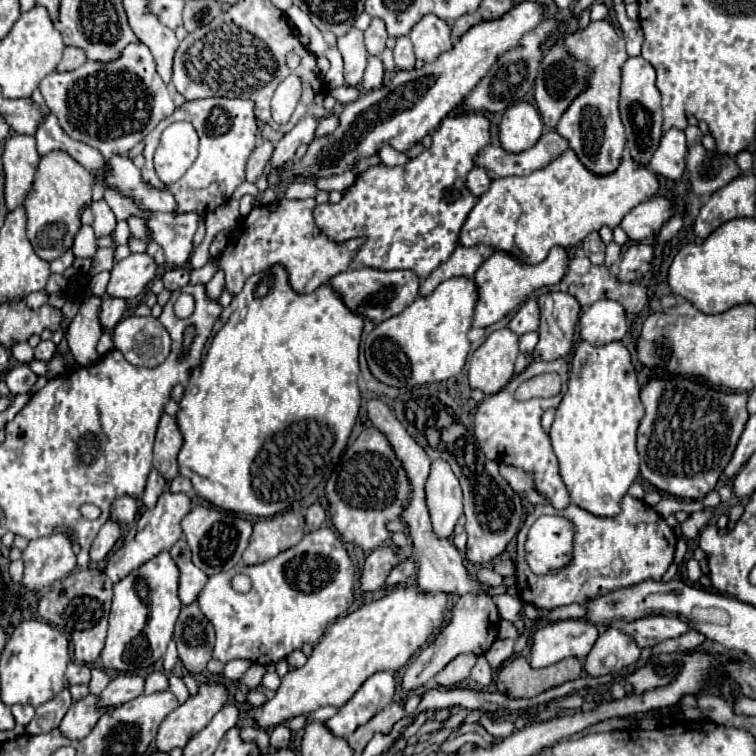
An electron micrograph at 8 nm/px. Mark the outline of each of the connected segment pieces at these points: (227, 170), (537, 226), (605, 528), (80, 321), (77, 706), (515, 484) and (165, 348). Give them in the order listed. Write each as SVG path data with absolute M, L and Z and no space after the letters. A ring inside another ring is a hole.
M212 97L212 99L198 99L198 101L186 101L180 109L174 111L168 119L164 119L150 135L146 135L144 143L144 159L146 165L142 167L142 177L146 183L154 187L164 187L162 181L156 177L152 157L160 141L160 133L174 121L192 121L194 129L198 131L200 137L200 155L194 161L192 169L186 171L186 175L168 185L168 189L174 193L178 209L180 211L198 211L198 213L208 213L220 207L222 203L232 197L234 189L244 181L244 169L250 153L256 147L256 117L254 117L254 105L246 99L226 99L226 97Z
M566 149L560 157L550 161L546 167L532 171L530 175L522 177L504 177L490 183L490 189L478 199L474 209L468 213L466 223L460 229L458 243L464 247L474 245L488 245L496 251L504 251L518 261L526 265L536 265L542 259L546 259L548 251L552 247L574 247L584 241L584 237L592 231L598 231L602 225L616 227L624 219L628 211L632 211L638 203L650 199L658 191L658 177L652 171L646 171L646 167L638 167L632 159L622 159L618 171L614 175L592 175L578 163L578 157L574 151Z
M630 495L622 499L622 513L614 519L594 517L576 505L570 505L562 511L550 505L536 505L534 511L528 513L526 521L522 523L516 539L516 591L524 603L532 603L538 609L554 609L572 603L584 603L600 595L612 593L616 589L638 585L646 579L660 581L674 559L674 549L678 541L674 529L668 527L666 521L652 507L646 507L644 501L638 501ZM540 515L562 515L575 525L572 560L558 573L548 573L544 577L532 573L524 559L526 531Z
M92 295L86 303L82 303L78 315L72 319L66 333L68 347L76 363L82 367L92 365L100 359L96 351L98 339L102 335L102 327L98 327L98 303L100 303L100 297L96 295Z
M86 695L78 703L74 703L58 727L60 733L72 741L84 739L96 725L98 717L104 713L102 709L96 707L96 701L98 701L96 695Z
M500 465L500 475L510 483L510 487L516 493L524 493L534 489L534 483L530 483L530 475L522 475L522 471L514 471L514 467Z
M126 317L112 333L114 347L138 367L156 367L170 353L170 335L154 317Z

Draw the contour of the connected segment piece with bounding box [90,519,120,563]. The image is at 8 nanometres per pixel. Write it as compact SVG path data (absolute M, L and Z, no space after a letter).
M112 519L106 521L100 529L100 533L96 535L92 549L90 549L90 561L100 563L106 559L106 555L112 551L112 547L116 545L116 541L120 539L120 527L118 523L114 523Z

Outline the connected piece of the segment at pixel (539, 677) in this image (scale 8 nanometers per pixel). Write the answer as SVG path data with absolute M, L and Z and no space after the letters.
M514 657L514 665L502 665L496 679L496 689L510 699L536 697L566 681L574 681L582 675L582 663L574 657L534 671L524 657Z

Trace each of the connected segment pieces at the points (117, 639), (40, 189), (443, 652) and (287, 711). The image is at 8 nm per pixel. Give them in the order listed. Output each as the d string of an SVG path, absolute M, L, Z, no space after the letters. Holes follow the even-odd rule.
M164 551L114 585L114 601L108 617L108 637L100 653L102 669L114 669L120 673L144 673L150 665L164 657L180 609L182 603L178 599L178 567L174 567L170 553ZM140 635L144 635L148 645L140 645Z
M52 151L42 157L36 181L26 197L24 209L28 215L28 239L36 251L36 255L44 261L54 261L62 257L74 243L74 237L80 231L80 213L84 207L92 203L92 175L70 155L62 151Z
M462 595L452 609L450 623L438 633L438 637L428 647L424 647L420 651L420 655L414 659L414 663L408 665L408 669L402 677L402 689L412 691L412 689L426 685L438 671L442 671L460 653L484 655L490 649L490 645L496 641L498 619L500 619L498 609L488 595Z
M400 585L382 599L340 617L326 629L320 643L314 645L308 663L300 669L290 669L276 695L266 705L254 707L250 717L266 729L296 715L310 715L326 705L342 707L376 671L398 671L404 667L428 637L440 629L446 603L448 593L426 593L418 585Z

